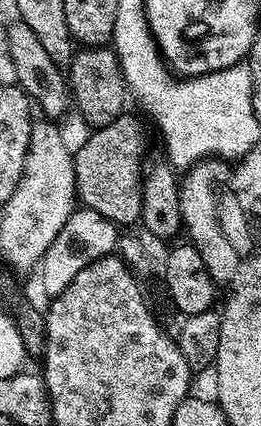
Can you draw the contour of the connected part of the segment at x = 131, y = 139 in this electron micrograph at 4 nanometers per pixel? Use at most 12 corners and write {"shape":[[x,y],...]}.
{"shape":[[121,114],[74,157],[77,199],[137,225],[146,132]]}

